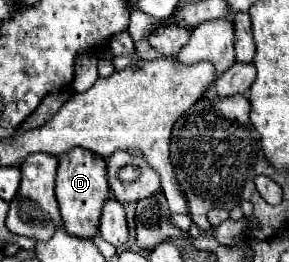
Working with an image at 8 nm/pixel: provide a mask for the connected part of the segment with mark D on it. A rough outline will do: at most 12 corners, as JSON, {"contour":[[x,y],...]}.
{"contour":[[87,149],[59,161],[65,231],[93,239],[109,199],[105,161]]}

